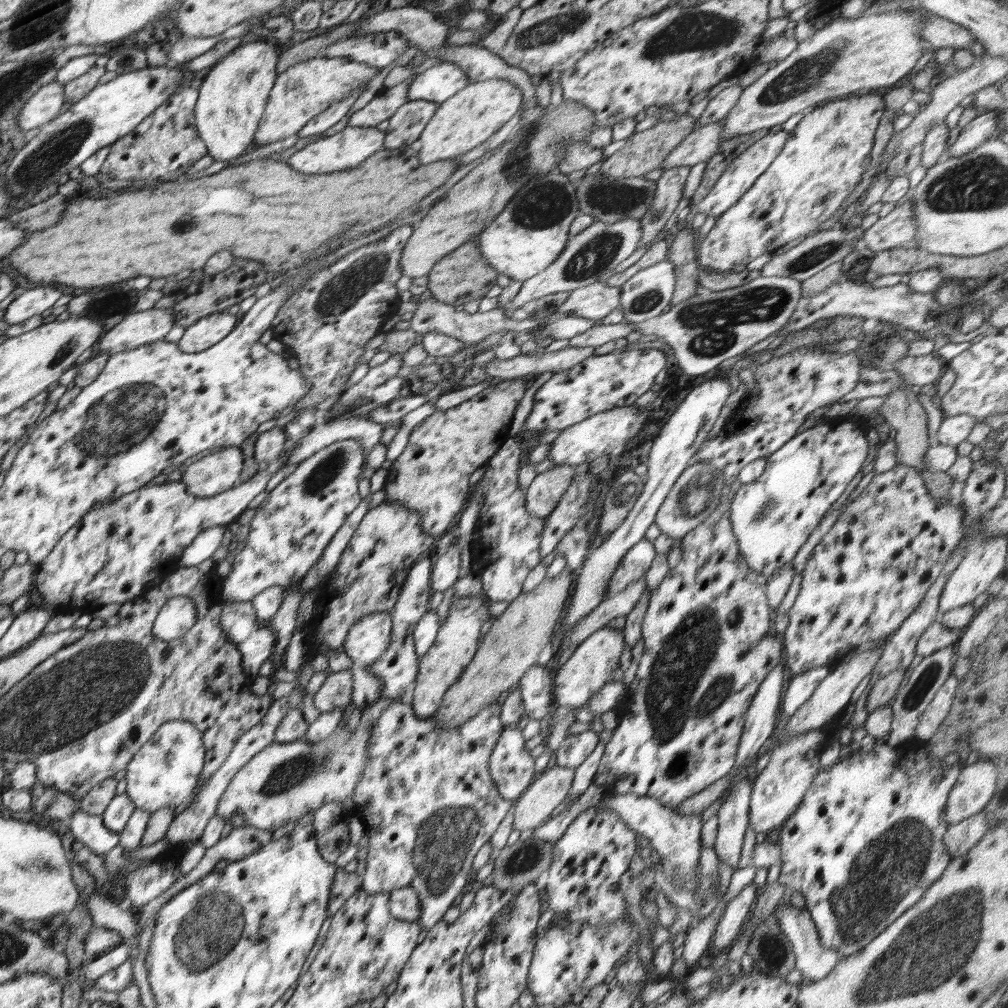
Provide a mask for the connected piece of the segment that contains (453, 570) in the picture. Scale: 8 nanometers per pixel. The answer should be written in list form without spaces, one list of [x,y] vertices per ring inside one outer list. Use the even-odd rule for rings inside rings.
[[[456,544],[449,548],[447,553],[435,557],[434,565],[431,570],[432,592],[442,592],[450,588],[459,579],[460,545]]]

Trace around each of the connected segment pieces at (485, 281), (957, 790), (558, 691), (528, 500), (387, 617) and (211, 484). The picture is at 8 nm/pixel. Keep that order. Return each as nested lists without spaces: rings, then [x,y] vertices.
[[[474,240],[458,246],[454,252],[444,256],[434,264],[428,278],[428,291],[433,298],[444,304],[450,304],[454,308],[472,300],[482,299],[495,286],[499,273],[488,265],[488,261],[480,255],[480,245]]]
[[[982,759],[962,768],[945,806],[948,827],[983,810],[996,792],[999,771],[996,761]]]
[[[608,626],[593,632],[583,640],[559,669],[553,679],[553,700],[555,708],[585,706],[590,697],[612,680],[613,672],[620,666],[620,655],[624,648],[623,629]]]
[[[569,464],[537,473],[525,492],[525,510],[532,517],[544,520],[556,509],[562,495],[571,485],[574,473],[575,467]]]
[[[373,612],[357,620],[348,629],[343,652],[355,664],[366,666],[378,660],[388,648],[391,633],[391,614]]]
[[[240,447],[222,449],[185,467],[181,481],[190,494],[216,496],[239,482],[243,462]]]

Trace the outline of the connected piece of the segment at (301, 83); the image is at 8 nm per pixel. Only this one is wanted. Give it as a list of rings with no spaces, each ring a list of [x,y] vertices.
[[[344,56],[312,58],[287,68],[277,76],[269,92],[267,105],[253,136],[252,148],[255,144],[258,147],[272,144],[300,132],[310,119],[326,110],[329,105],[345,99],[358,88],[366,89],[370,79],[376,76],[376,71],[378,73],[381,69]]]

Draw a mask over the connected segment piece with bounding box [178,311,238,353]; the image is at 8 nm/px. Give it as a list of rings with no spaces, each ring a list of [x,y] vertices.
[[[227,311],[210,314],[185,328],[178,346],[182,352],[202,352],[232,332],[237,323],[236,315]]]

